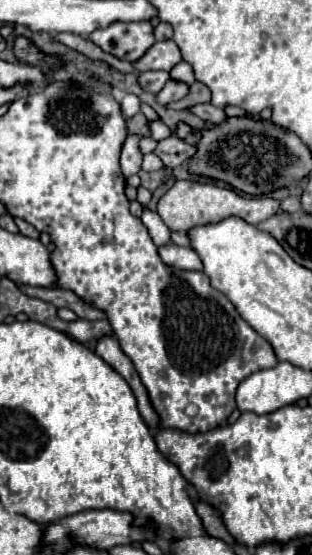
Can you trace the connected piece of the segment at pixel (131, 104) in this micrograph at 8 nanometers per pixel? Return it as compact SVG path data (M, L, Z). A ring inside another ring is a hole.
M113 91L115 99L119 101L121 105L121 113L125 119L131 119L135 113L139 113L139 97L137 95L131 95L131 93L125 93L125 91Z

